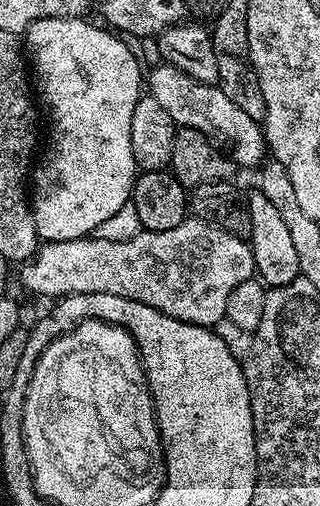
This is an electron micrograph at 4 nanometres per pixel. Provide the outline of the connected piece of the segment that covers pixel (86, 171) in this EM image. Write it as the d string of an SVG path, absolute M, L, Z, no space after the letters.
M47 17L38 19L26 30L26 49L38 86L38 97L48 104L48 117L52 120L48 150L39 154L30 173L34 227L37 238L44 243L95 234L100 224L130 200L138 176L134 151L130 147L130 119L142 96L140 61L132 54L131 47L127 45L129 42L123 36L100 25L91 25L84 17Z

